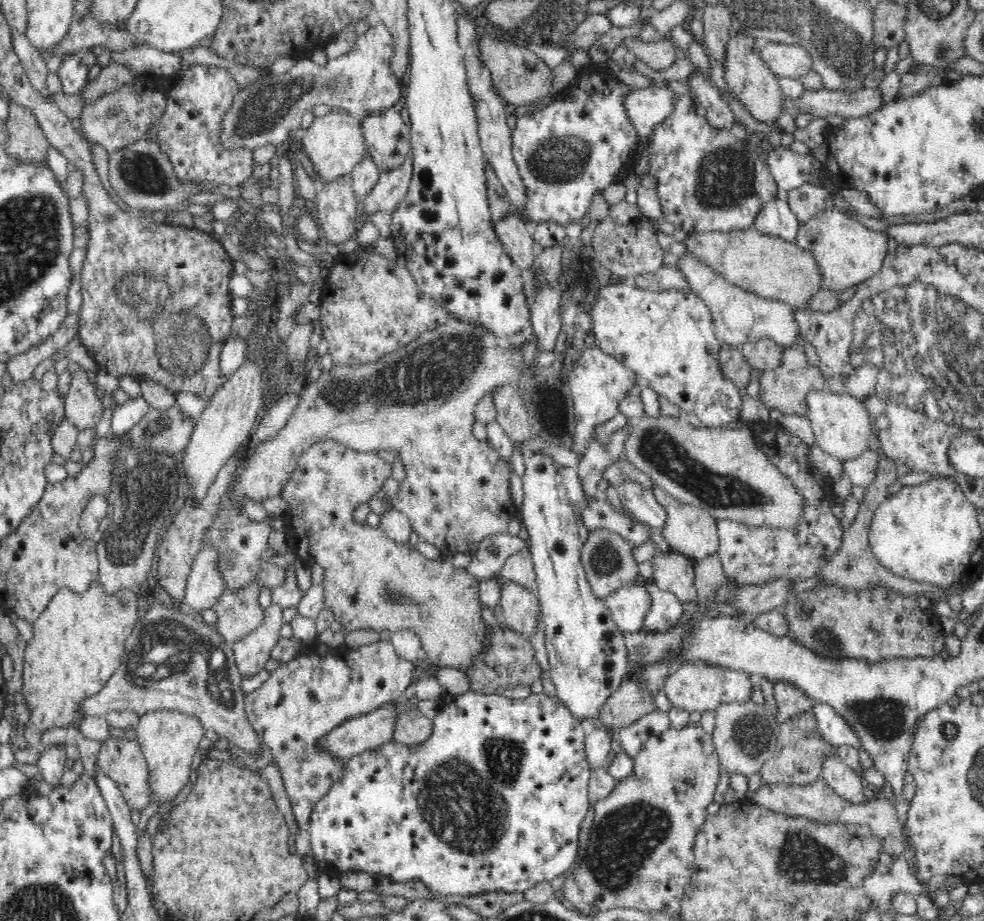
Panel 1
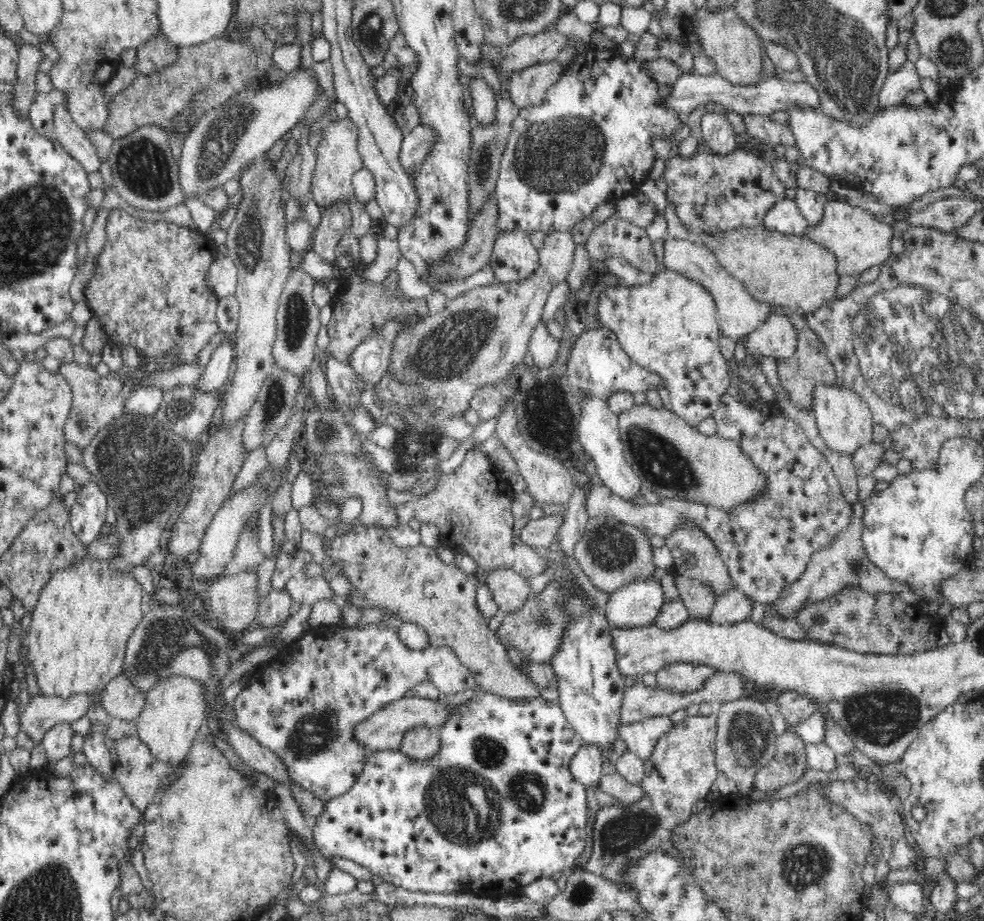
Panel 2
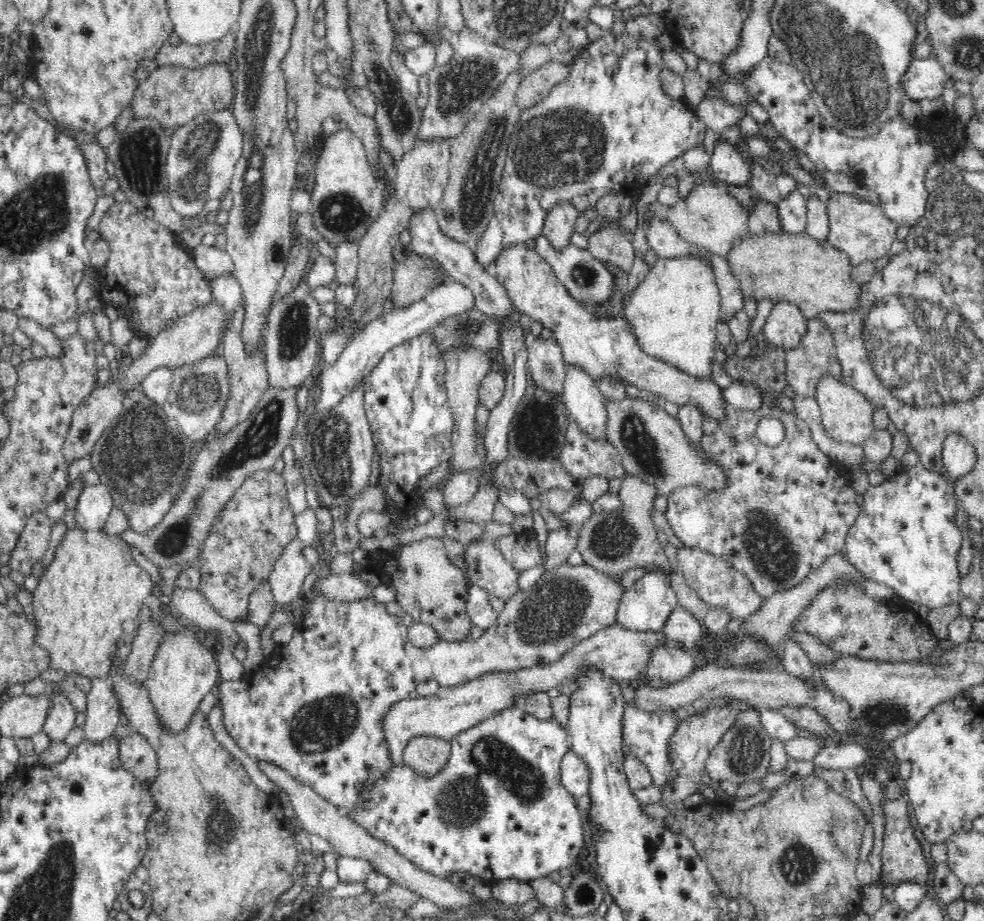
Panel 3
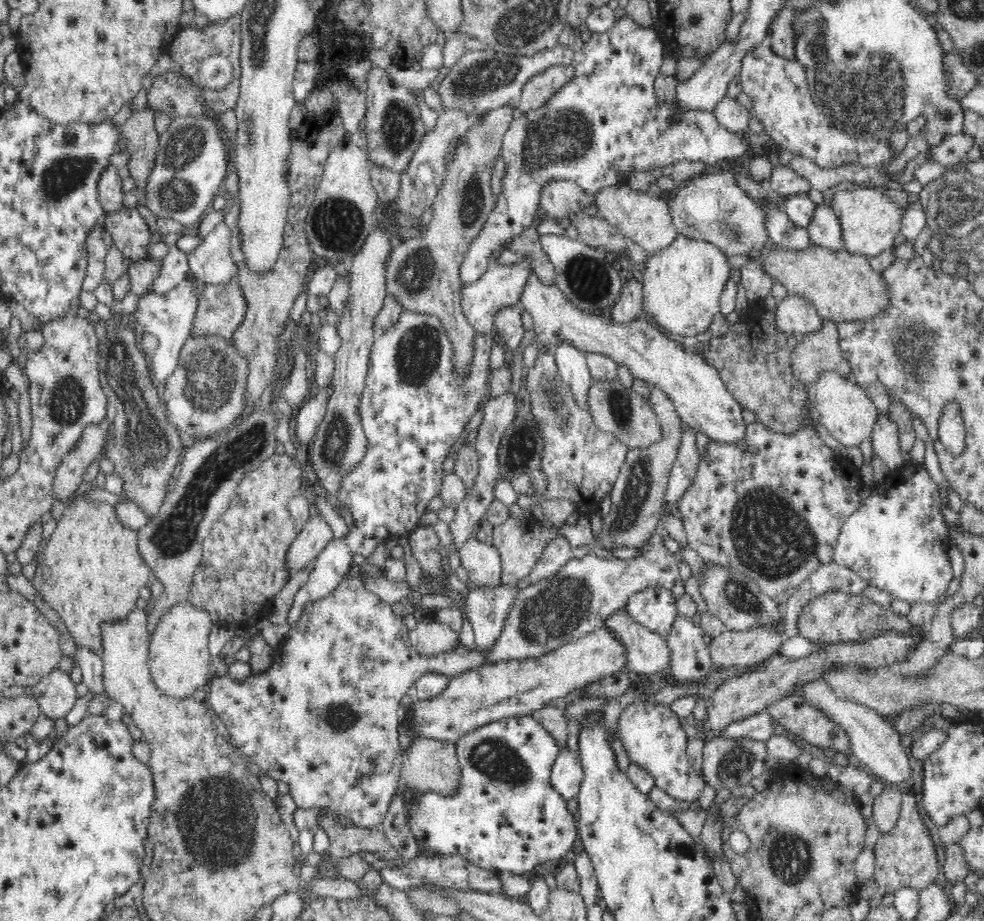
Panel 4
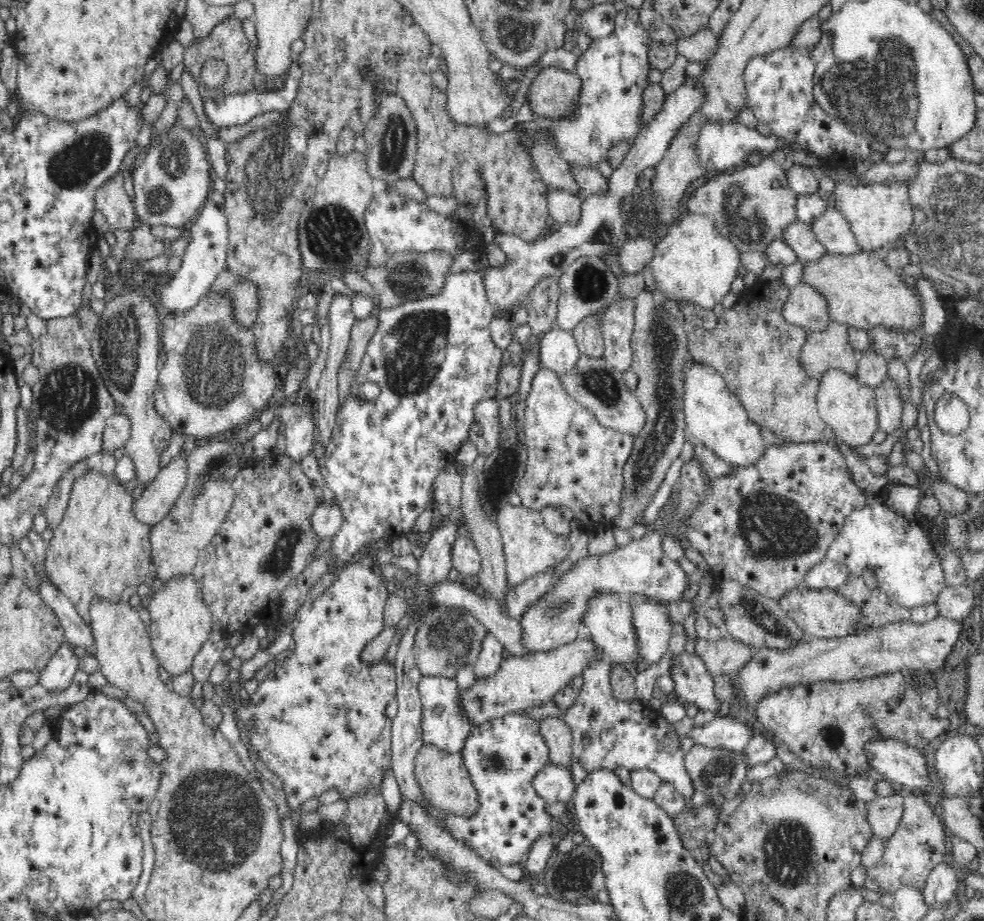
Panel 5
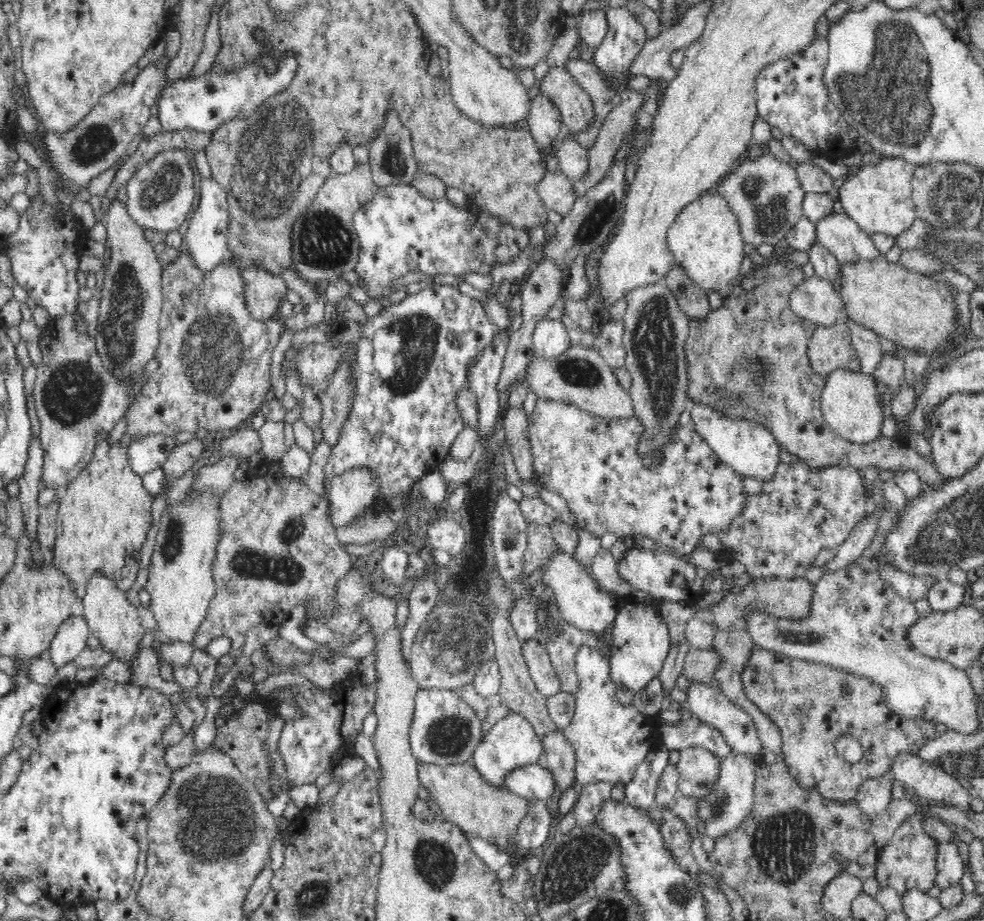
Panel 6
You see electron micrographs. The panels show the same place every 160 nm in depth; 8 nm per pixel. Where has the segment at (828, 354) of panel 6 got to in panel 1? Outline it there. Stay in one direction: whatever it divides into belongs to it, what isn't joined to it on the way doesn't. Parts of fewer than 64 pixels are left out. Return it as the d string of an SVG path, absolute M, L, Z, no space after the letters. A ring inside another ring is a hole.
M792 344L785 348L780 365L772 370L759 370L760 401L774 412L785 412L791 415L806 416L807 395L812 390L826 388L825 375L818 366L810 366L806 346Z

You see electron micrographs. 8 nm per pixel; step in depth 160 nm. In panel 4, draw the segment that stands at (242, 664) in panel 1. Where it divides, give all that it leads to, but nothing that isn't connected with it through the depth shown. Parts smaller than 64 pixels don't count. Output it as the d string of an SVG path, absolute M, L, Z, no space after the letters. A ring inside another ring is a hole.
M313 511L305 522L298 538L290 546L290 572L296 574L304 569L308 562L317 557L317 554L333 539L334 530L328 524L324 513Z

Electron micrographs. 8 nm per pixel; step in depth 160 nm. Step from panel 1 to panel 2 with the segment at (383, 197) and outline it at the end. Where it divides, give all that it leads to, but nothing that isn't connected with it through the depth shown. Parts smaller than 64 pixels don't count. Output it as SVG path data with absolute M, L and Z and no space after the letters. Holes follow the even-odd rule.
M420 122L416 128L403 135L399 159L408 175L412 167L430 156L430 152L438 144L438 134L439 131L434 126Z

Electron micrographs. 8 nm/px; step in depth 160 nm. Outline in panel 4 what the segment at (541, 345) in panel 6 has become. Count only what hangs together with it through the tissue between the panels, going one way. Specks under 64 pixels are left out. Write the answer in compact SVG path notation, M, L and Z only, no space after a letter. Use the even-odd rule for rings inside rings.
M562 342L551 349L551 352L561 380L571 389L579 406L587 410L586 392L590 386L591 374L584 353L575 348L572 342Z

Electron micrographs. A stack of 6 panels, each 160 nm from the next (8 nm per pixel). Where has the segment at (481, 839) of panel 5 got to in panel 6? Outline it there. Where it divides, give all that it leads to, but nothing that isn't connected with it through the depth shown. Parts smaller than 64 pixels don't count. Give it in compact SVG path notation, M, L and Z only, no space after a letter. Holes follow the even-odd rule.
M511 713L493 724L487 734L481 738L478 748L474 750L471 763L480 771L486 781L495 787L500 787L503 776L510 769L538 763L542 751L541 739L530 722L519 714Z

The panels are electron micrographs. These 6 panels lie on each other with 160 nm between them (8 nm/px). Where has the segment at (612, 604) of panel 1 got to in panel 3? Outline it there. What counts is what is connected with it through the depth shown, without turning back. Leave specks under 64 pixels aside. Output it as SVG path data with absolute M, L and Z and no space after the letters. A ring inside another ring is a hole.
M645 572L633 586L622 594L616 624L633 631L661 632L672 612L679 608L679 600L670 578L658 572Z

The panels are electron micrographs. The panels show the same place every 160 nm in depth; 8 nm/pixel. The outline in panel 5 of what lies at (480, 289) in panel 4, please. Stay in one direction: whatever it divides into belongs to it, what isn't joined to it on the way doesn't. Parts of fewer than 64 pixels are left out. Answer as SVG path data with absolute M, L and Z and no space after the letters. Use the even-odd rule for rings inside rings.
M677 54L674 64L662 71L660 85L665 95L662 108L633 138L622 162L613 168L612 174L608 176L605 191L588 193L588 196L581 201L577 223L558 224L532 242L510 233L495 234L494 244L500 246L509 259L506 265L489 267L483 277L486 295L490 298L491 307L496 308L496 314L507 315L512 306L522 306L528 293L542 278L559 278L570 264L574 264L582 256L604 258L612 247L618 244L625 224L622 206L637 185L640 172L662 160L672 137L682 128L686 118L701 105L703 97L701 90L693 86L694 77L685 76L688 61L685 56Z

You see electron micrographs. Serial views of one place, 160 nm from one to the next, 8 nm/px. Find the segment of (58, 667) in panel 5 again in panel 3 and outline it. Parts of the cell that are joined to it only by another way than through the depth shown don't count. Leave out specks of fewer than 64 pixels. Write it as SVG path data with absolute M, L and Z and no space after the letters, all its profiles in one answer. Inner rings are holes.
M48 689L46 693L49 707L43 730L52 742L64 742L75 726L76 708L64 690Z

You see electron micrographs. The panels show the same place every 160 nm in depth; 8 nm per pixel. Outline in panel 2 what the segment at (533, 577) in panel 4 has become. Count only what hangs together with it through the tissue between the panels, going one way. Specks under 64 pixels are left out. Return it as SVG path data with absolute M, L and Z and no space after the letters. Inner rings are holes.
M576 486L569 500L569 505L564 510L565 516L562 526L554 536L556 548L568 557L574 556L578 540L582 538L586 522L590 517L585 509L585 496L586 494L581 491L581 488Z

